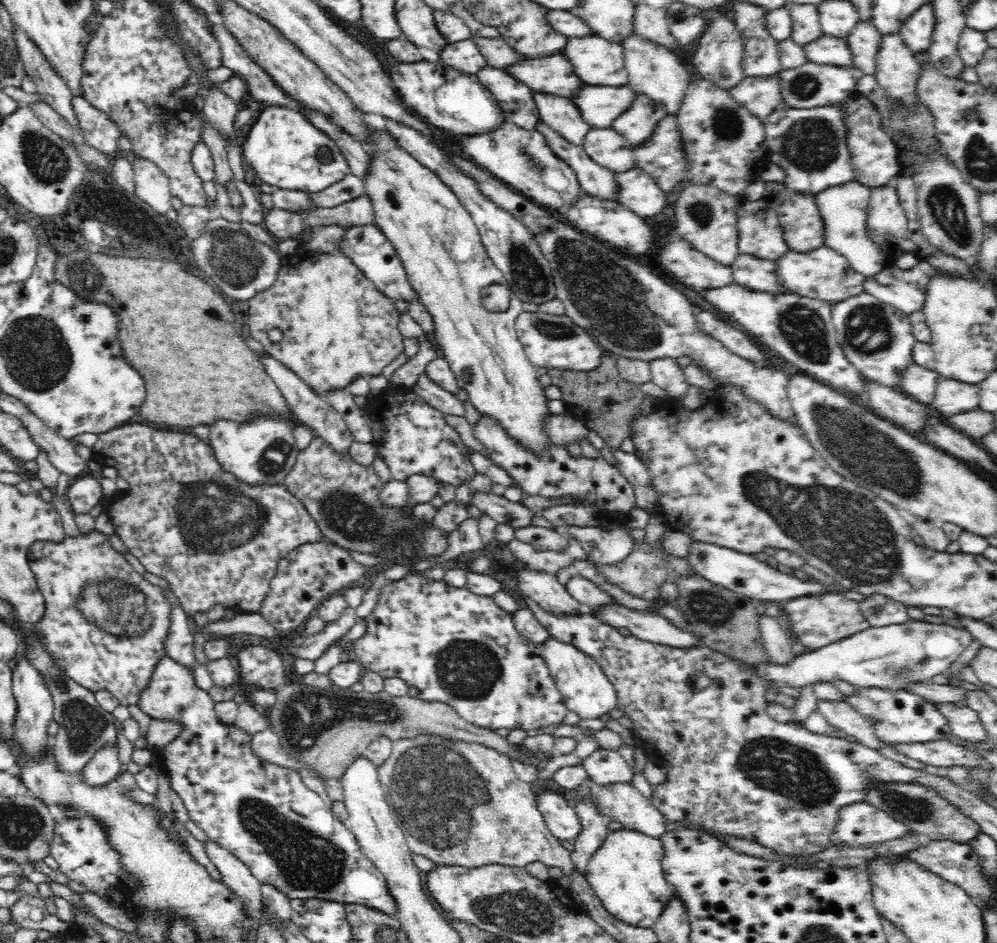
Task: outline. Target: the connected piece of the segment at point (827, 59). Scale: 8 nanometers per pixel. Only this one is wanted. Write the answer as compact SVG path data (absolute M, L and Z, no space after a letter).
M824 35L812 45L806 45L806 54L812 63L837 66L838 68L855 68L854 53L846 39Z

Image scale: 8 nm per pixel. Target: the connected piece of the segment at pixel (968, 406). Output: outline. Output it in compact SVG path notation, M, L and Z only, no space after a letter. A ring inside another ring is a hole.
M940 377L934 406L946 416L964 414L979 408L980 396L980 387L976 384L944 380Z

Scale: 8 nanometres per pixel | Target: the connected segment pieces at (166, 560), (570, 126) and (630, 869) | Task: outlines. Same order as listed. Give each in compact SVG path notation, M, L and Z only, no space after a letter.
M133 419L122 426L113 426L110 430L98 433L98 438L92 446L92 459L102 466L112 466L116 468L119 476L122 476L130 484L128 492L118 495L118 497L106 507L106 511L112 517L116 534L127 546L138 560L146 567L147 572L165 578L170 584L172 591L178 597L181 608L186 614L194 614L196 611L207 611L211 606L220 602L226 608L231 608L239 612L254 613L259 607L261 598L268 590L270 579L274 576L276 567L280 559L292 549L297 549L308 543L322 544L326 542L332 546L337 546L334 539L321 531L314 517L310 515L306 505L296 498L284 483L278 486L258 486L252 488L236 482L230 474L224 473L219 469L218 464L214 463L214 453L207 442L202 442L194 438L189 433L178 433L170 430L155 430L147 425L142 425L139 419Z
M534 91L539 110L539 122L564 140L583 146L591 126L584 120L581 110L571 98Z
M626 828L612 831L583 868L584 876L604 908L632 926L653 926L672 900L660 866L661 840Z

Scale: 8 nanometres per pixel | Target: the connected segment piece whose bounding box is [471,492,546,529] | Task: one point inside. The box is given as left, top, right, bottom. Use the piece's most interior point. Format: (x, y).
(503, 511)

